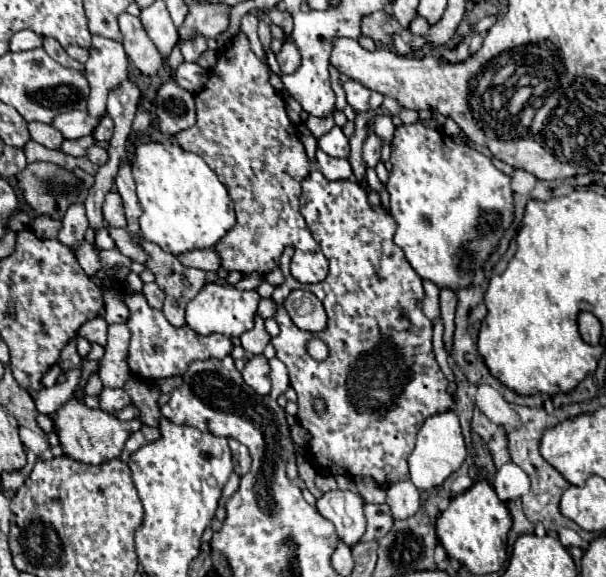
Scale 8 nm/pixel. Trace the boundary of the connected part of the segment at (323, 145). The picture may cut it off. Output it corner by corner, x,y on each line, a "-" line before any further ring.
337,126
331,132
327,132
325,136
321,136
317,140
317,144
325,154
329,154
333,158
347,158
349,156
349,140
345,138
341,128
337,128

